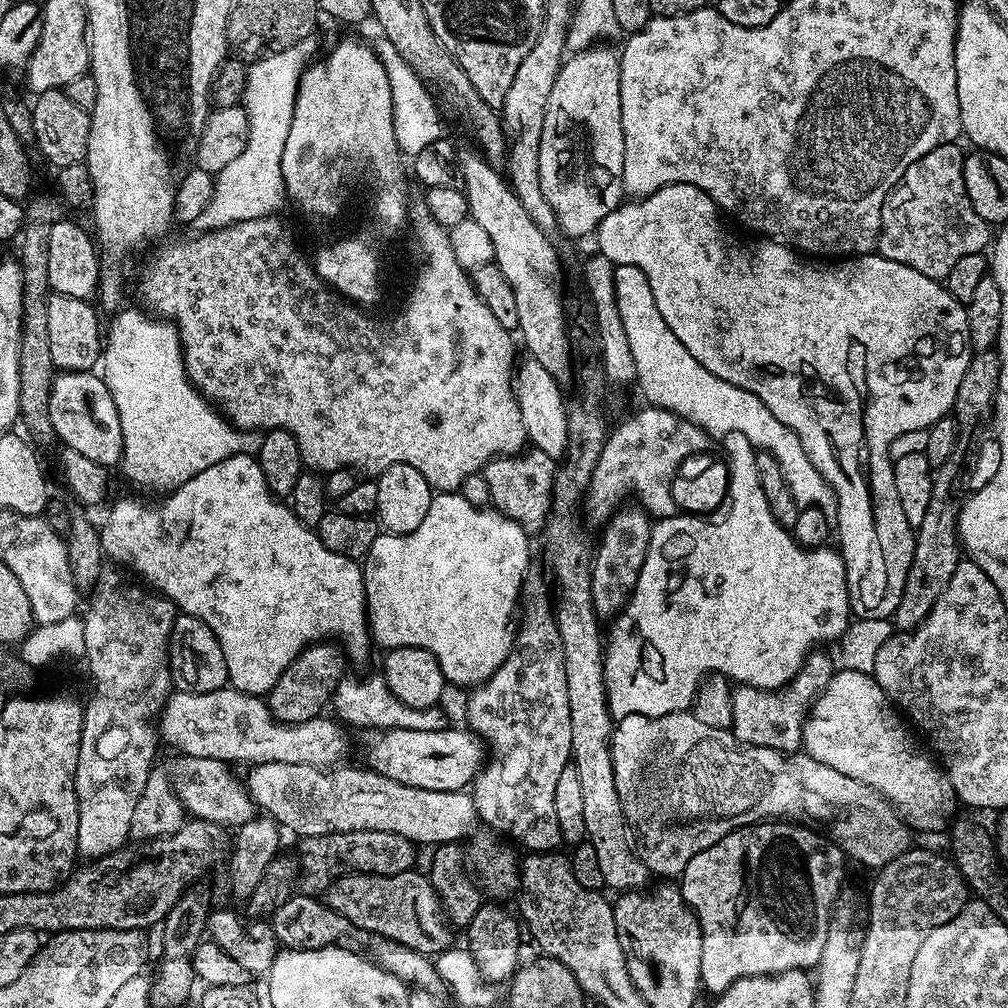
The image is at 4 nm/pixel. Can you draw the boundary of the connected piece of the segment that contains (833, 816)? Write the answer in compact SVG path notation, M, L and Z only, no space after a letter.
M691 711L671 712L665 716L630 714L626 718L616 720L612 729L610 747L612 749L612 765L614 766L614 782L618 786L618 798L622 802L624 818L635 831L637 828L644 835L644 852L642 848L644 865L648 868L649 873L656 875L657 872L660 878L679 877L685 866L690 862L690 858L694 858L694 854L714 846L722 837L730 835L737 828L746 828L750 824L768 822L773 818L783 818L788 822L811 822L813 825L825 824L829 828L827 831L830 833L831 839L839 844L840 850L845 857L852 859L853 856L858 863L865 864L866 867L872 868L871 870L885 868L891 860L896 860L899 856L905 855L906 849L909 847L908 836L904 833L906 824L901 813L893 805L889 804L888 799L877 794L870 786L866 786L866 782L858 782L858 778L849 778L848 775L842 774L839 770L834 770L834 766L826 766L806 754L787 756L784 753L787 751L776 746L745 744L742 747L740 741L736 739L731 730L706 726L706 722L698 722L698 718L694 718Z

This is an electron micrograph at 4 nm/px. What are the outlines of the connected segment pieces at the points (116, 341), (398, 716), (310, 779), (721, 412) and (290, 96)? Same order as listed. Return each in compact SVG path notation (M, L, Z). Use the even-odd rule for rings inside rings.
M124 306L111 317L112 325L107 325L106 339L102 344L102 375L106 386L110 390L110 398L114 398L114 406L118 410L118 422L122 424L122 446L124 447L124 457L120 459L119 467L124 468L124 472L136 484L141 484L144 488L164 488L171 490L190 482L194 474L202 474L210 466L222 462L231 456L256 456L262 446L262 435L256 430L245 430L237 428L235 424L225 420L219 411L209 401L205 400L203 394L188 381L188 376L184 373L184 352L180 349L180 333L177 332L175 323L163 318L153 318L147 311L139 312L136 308Z
M345 674L338 682L330 701L331 711L337 721L345 725L357 724L360 730L383 730L397 728L398 730L442 730L449 727L450 720L444 717L440 706L428 709L414 709L404 705L398 697L391 692L384 681L383 675L352 676ZM348 723L348 724L347 724Z
M294 762L253 764L247 769L246 787L257 809L272 817L281 829L289 828L299 838L335 832L393 832L402 834L402 838L417 846L439 846L463 841L473 831L471 828L478 824L476 803L467 791L418 790L414 786L402 786L402 782L394 782L394 778L386 778L367 766L344 767L315 768Z
M617 264L614 286L618 298L618 314L622 314L622 326L626 326L626 338L630 338L630 354L634 354L634 362L636 363L635 383L640 384L641 390L644 391L644 396L648 399L645 401L651 407L665 408L689 420L699 426L703 432L708 433L709 437L723 438L731 432L743 434L752 443L753 448L774 454L778 466L782 466L782 478L786 478L786 486L790 486L790 494L794 494L794 498L800 503L801 508L821 508L830 518L835 517L836 495L834 490L824 481L822 474L818 474L814 462L810 462L810 454L806 454L806 450L802 450L802 442L798 438L798 434L794 434L794 430L790 430L782 422L778 422L778 418L774 418L774 414L770 414L770 410L755 394L748 392L745 388L739 388L737 384L731 384L710 374L710 370L706 370L706 366L702 366L696 361L694 354L690 354L690 350L686 350L686 346L682 346L682 342L678 342L678 338L674 338L674 334L670 330L670 326L666 326L662 314L658 314L658 302L654 302L654 294L650 290L650 282L646 278L646 274L642 274L642 270L638 270L638 266Z
M311 39L299 40L286 50L259 57L253 63L256 65L248 68L242 101L244 113L248 116L248 141L234 162L215 173L210 211L202 220L205 229L215 230L237 220L270 216L280 210L276 208L286 204L282 150L286 146L286 134L290 134L300 79L313 59L312 43Z

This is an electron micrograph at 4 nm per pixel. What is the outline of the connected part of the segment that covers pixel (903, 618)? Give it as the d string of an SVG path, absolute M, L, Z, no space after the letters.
M995 350L977 351L966 366L966 374L962 374L954 409L954 417L959 428L957 444L949 460L935 469L930 502L926 502L926 515L922 519L922 524L914 529L916 533L914 558L910 562L906 586L902 590L902 598L894 613L894 624L900 632L911 632L913 628L923 623L930 610L934 610L938 598L942 598L942 590L950 586L950 578L954 578L954 570L962 559L958 530L962 506L973 492L986 486L986 482L994 478L1000 465L999 459L994 458L993 445L984 444L990 440L990 429L994 424L999 377L1000 354Z

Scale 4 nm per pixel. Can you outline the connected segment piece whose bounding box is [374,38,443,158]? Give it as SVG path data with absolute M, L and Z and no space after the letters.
M385 38L378 40L377 44L374 44L374 51L379 56L382 66L386 66L386 78L390 78L390 94L394 102L394 138L398 142L401 153L411 158L423 147L430 146L432 142L441 139L443 135L437 101L427 84L409 66L405 58L398 54L393 43Z

